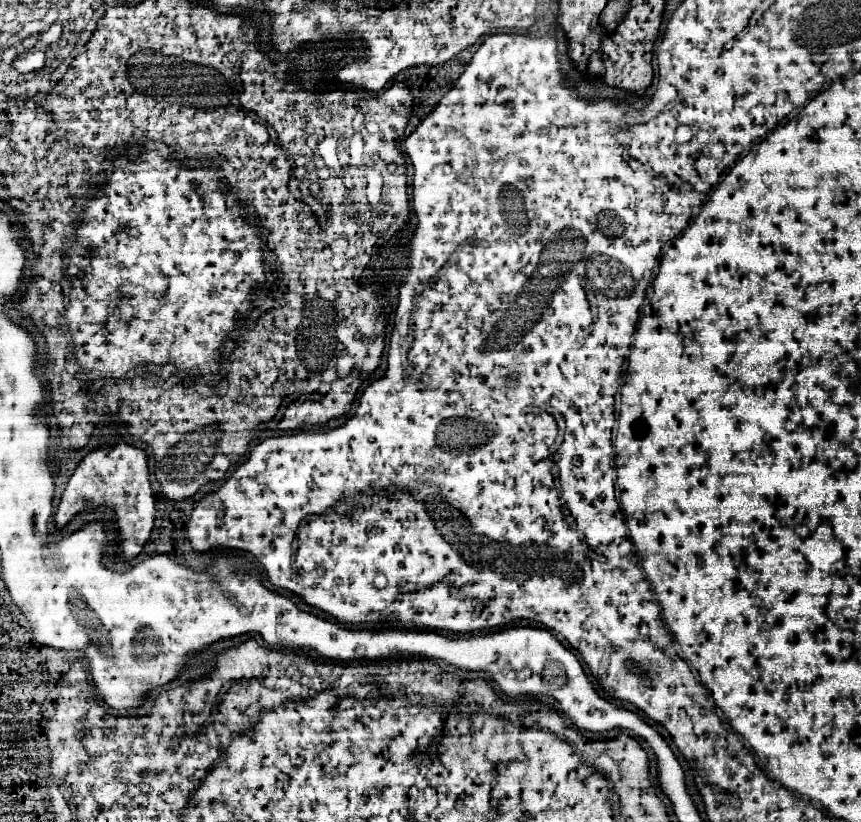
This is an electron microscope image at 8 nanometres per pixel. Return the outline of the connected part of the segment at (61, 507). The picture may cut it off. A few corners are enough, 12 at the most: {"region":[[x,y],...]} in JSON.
{"region":[[98,448],[74,470],[54,524],[114,512],[124,560],[150,540],[144,450]]}

